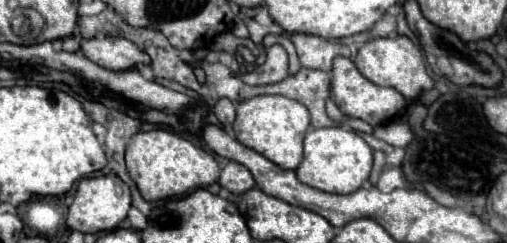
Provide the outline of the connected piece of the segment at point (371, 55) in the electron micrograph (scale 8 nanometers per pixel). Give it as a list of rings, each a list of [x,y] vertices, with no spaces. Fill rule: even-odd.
[[[388,36],[388,38],[372,38],[368,40],[356,56],[356,68],[366,76],[372,78],[378,86],[392,86],[400,90],[408,100],[418,98],[422,92],[430,90],[434,86],[434,80],[428,76],[422,50],[414,46],[414,42],[408,36]]]

